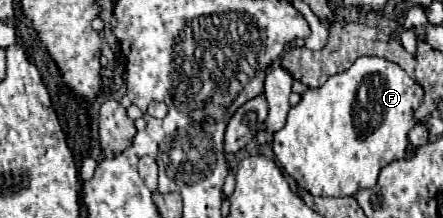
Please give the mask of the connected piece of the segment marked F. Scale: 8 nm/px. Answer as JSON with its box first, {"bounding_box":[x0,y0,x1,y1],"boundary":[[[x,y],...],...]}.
{"bounding_box":[273,55,423,197],"boundary":[[[365,55],[365,57],[359,57],[347,71],[329,77],[329,79],[325,81],[325,85],[321,85],[319,89],[307,89],[307,91],[303,93],[301,101],[299,101],[295,107],[291,107],[285,127],[275,133],[275,139],[273,139],[273,153],[275,153],[277,161],[279,161],[279,165],[281,165],[303,189],[307,189],[311,195],[323,195],[323,197],[351,197],[351,195],[355,195],[355,193],[361,191],[361,189],[375,187],[375,181],[377,181],[379,171],[381,171],[387,163],[391,163],[391,161],[395,161],[395,159],[403,159],[403,157],[407,155],[407,145],[409,145],[409,139],[407,139],[407,137],[409,137],[409,131],[411,131],[413,125],[415,125],[415,117],[413,117],[413,115],[415,115],[415,111],[419,109],[421,101],[423,101],[423,89],[421,89],[421,85],[415,83],[397,63],[391,63],[391,61],[383,59],[383,57],[367,57],[367,55]]]}

